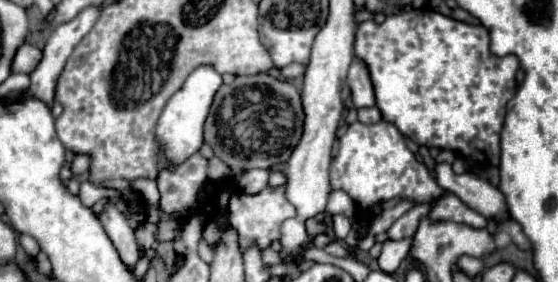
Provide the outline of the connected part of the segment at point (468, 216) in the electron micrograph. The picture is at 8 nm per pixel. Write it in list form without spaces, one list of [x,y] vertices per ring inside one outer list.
[[[356,121],[348,127],[348,131],[338,139],[338,155],[334,157],[330,167],[330,183],[332,189],[342,189],[350,195],[362,221],[370,221],[368,213],[372,207],[386,203],[392,197],[404,197],[408,201],[414,201],[416,205],[434,201],[434,207],[428,213],[430,221],[456,221],[476,229],[482,229],[488,223],[484,215],[470,209],[454,193],[438,187],[436,179],[428,173],[428,167],[414,157],[414,153],[406,147],[402,133],[388,121],[380,121],[374,125]]]

